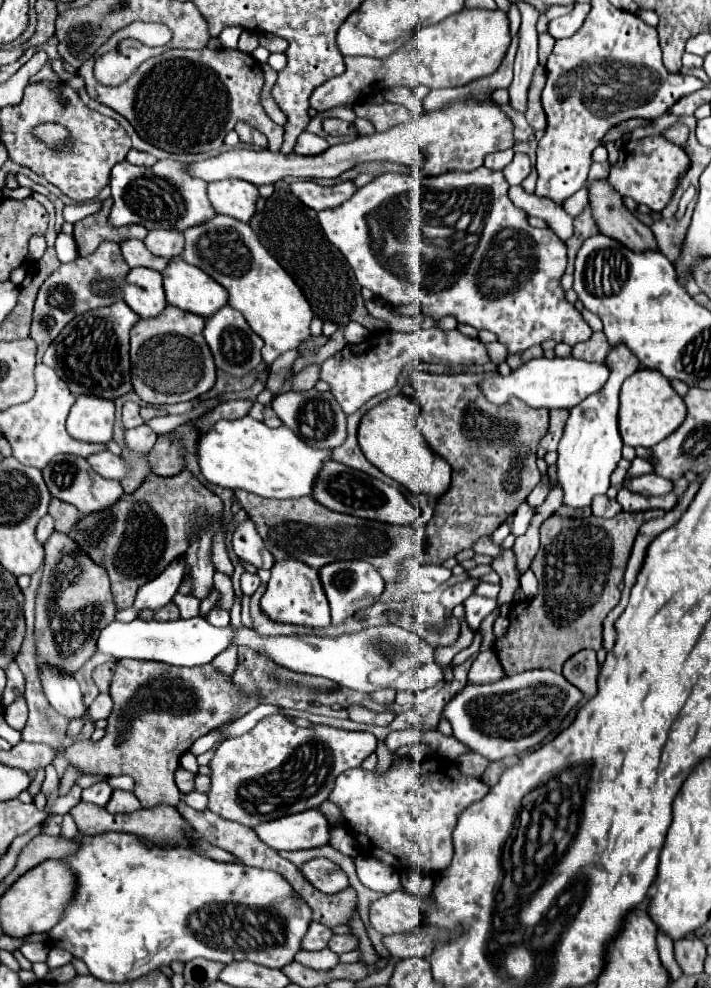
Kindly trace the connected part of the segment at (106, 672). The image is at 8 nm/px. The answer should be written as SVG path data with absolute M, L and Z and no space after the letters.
M100 665L100 667L94 669L94 681L96 681L96 685L98 685L100 691L108 691L112 673L114 673L114 667L102 667L102 665Z

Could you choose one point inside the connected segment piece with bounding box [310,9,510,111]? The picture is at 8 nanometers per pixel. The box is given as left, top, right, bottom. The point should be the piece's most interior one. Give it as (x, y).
(470, 44)

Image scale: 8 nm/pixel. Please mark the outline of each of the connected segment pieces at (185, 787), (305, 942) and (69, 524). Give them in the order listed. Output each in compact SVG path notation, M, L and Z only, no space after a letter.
M182 767L176 769L176 787L180 793L190 793L194 789L194 775Z
M312 923L306 931L306 935L302 937L302 951L320 951L326 947L330 937L332 937L332 931L328 927Z
M58 499L50 501L50 511L48 513L54 517L54 521L56 521L54 527L60 533L68 533L78 523L78 517L80 517L80 511L74 509L74 505L58 501Z

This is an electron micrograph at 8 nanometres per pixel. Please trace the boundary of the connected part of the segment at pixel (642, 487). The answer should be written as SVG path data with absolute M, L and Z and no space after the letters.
M640 475L640 477L626 479L622 487L630 489L632 493L640 493L640 495L666 495L672 491L672 481L660 475Z

